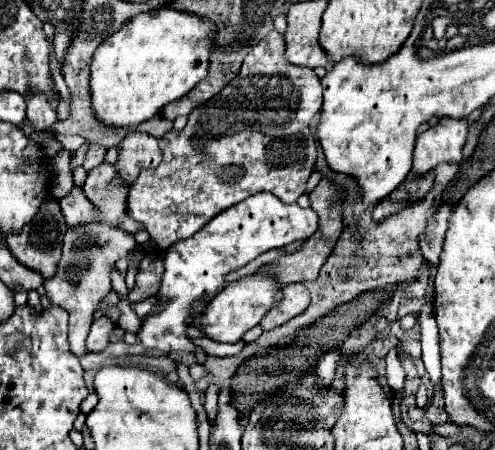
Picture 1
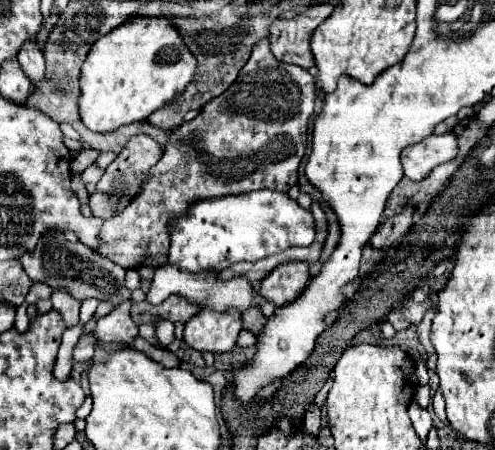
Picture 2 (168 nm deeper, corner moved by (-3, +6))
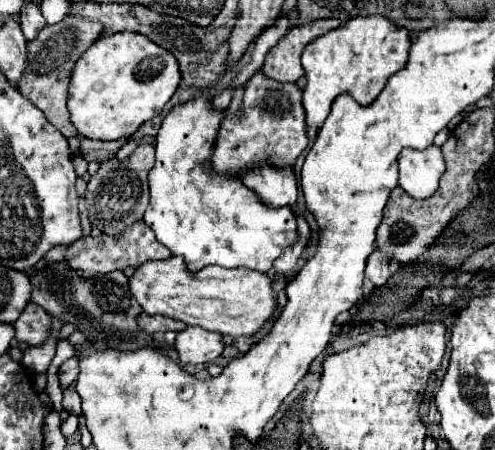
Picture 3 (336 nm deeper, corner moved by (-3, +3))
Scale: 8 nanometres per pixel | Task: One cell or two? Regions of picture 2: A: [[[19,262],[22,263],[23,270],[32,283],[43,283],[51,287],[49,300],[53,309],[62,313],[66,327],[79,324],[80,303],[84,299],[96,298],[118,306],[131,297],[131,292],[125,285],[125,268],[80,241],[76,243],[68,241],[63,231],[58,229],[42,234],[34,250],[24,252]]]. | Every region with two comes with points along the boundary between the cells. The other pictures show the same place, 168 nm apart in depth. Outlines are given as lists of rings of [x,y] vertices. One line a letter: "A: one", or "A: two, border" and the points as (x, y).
A: two, border (52, 290), (57, 288), (66, 289), (80, 301)

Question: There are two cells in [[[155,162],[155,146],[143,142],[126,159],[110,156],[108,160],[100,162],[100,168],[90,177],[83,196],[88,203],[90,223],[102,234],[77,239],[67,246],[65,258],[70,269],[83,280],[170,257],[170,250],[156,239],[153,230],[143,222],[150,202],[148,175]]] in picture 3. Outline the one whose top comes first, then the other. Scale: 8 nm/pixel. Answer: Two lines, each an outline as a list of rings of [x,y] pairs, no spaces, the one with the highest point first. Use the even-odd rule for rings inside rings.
[[[143,142],[126,159],[110,156],[99,163],[100,168],[90,177],[86,193],[83,194],[88,203],[88,217],[92,226],[106,236],[119,238],[133,223],[143,220],[150,202],[148,175],[155,162],[155,146]]]
[[[140,220],[133,223],[119,238],[101,234],[99,237],[87,236],[77,239],[67,246],[65,262],[83,280],[89,280],[96,276],[107,275],[112,271],[123,270],[129,266],[136,268],[146,261],[168,257],[170,257],[170,250],[162,245],[156,239],[153,230],[143,220]]]

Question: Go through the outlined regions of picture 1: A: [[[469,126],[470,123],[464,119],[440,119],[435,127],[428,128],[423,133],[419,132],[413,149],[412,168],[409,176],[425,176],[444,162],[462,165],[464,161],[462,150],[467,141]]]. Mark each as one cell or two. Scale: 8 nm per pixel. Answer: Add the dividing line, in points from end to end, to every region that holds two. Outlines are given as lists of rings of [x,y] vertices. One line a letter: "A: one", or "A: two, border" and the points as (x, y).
A: one

